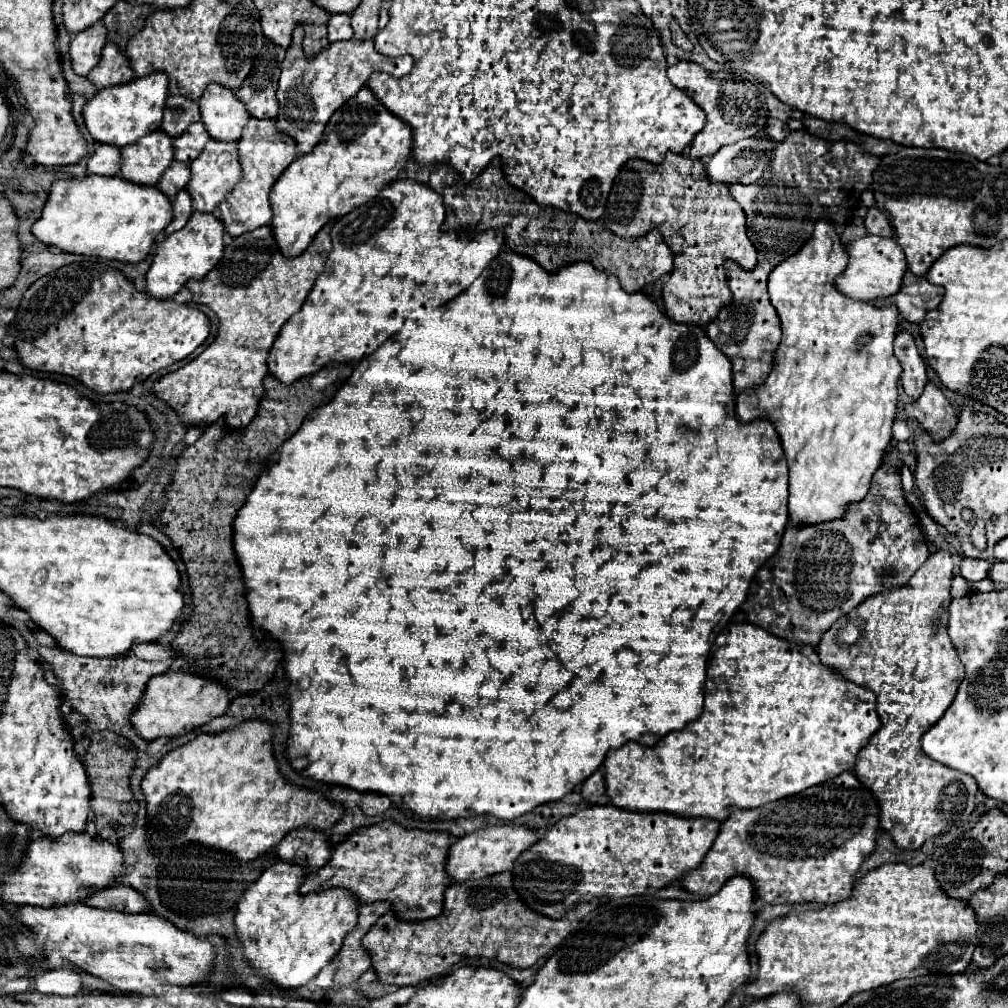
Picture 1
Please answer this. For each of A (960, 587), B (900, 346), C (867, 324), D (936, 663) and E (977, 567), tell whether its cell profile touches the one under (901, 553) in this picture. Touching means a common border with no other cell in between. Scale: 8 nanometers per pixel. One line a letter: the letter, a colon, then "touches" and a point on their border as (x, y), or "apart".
A: apart
B: apart
C: touches (846, 506)
D: touches (890, 587)
E: apart

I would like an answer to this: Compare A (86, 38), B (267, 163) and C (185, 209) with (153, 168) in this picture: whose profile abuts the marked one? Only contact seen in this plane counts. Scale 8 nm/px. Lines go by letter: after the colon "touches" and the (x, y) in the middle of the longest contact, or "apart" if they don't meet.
A: apart
B: apart
C: apart

